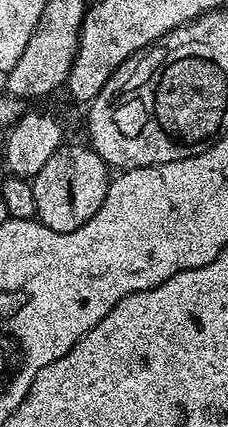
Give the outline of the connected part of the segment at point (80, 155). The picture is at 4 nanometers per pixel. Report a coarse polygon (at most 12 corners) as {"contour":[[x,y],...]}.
{"contour":[[67,142],[33,177],[38,222],[80,229],[112,178],[89,145]]}

